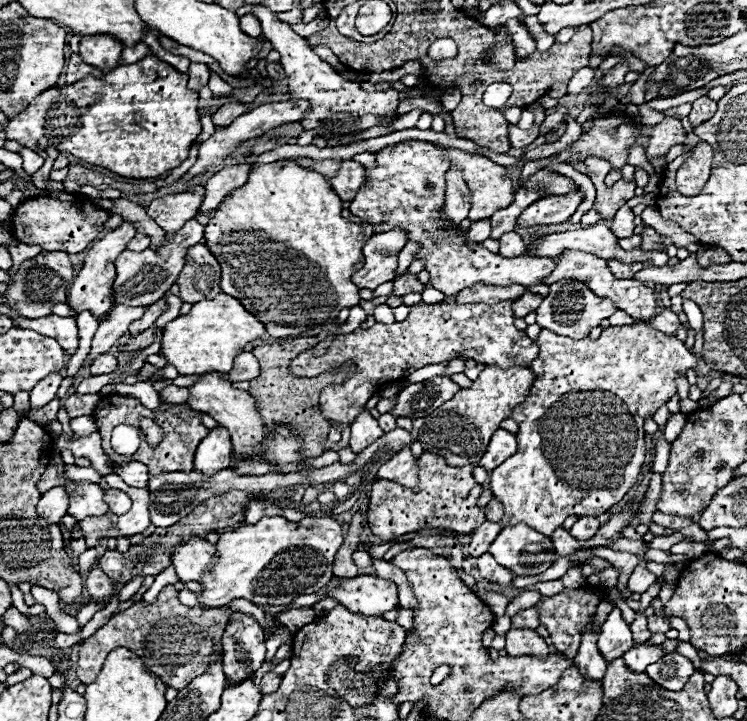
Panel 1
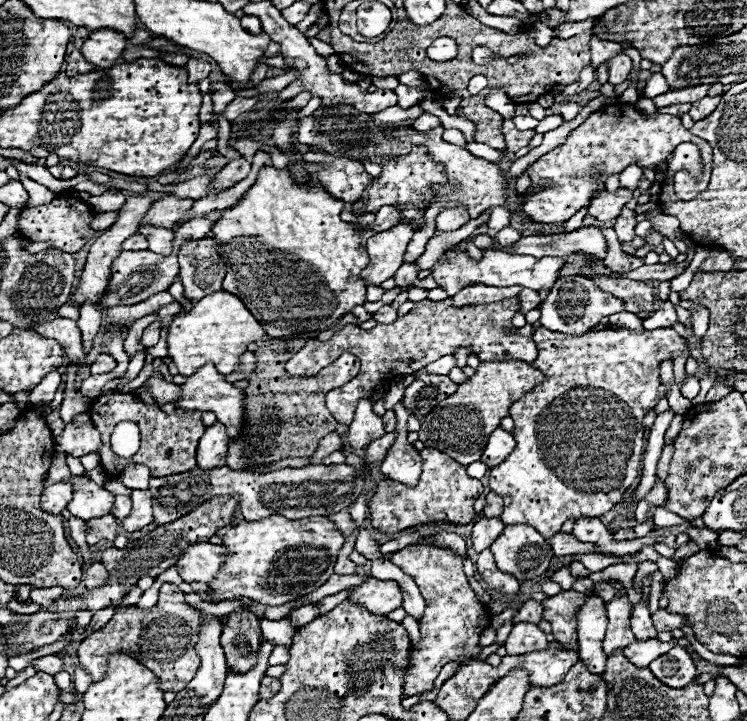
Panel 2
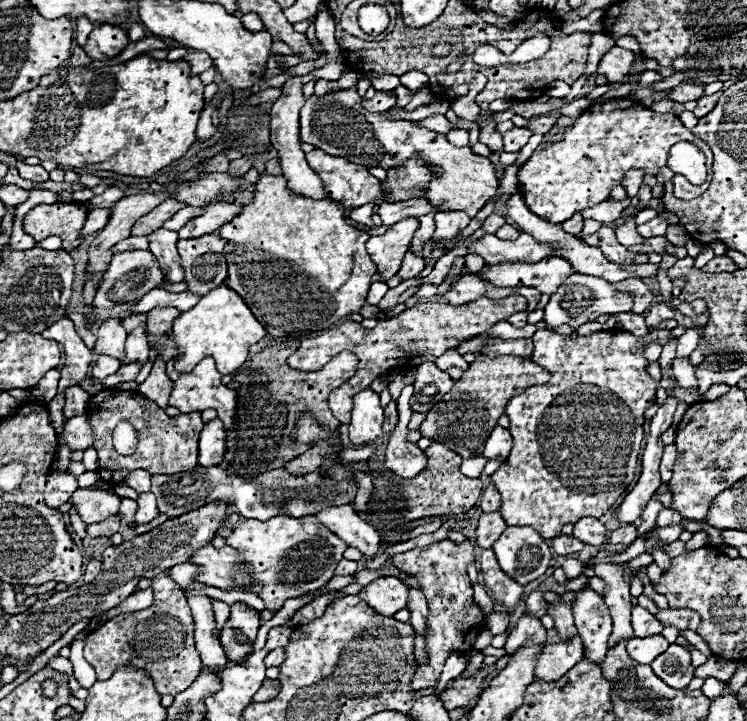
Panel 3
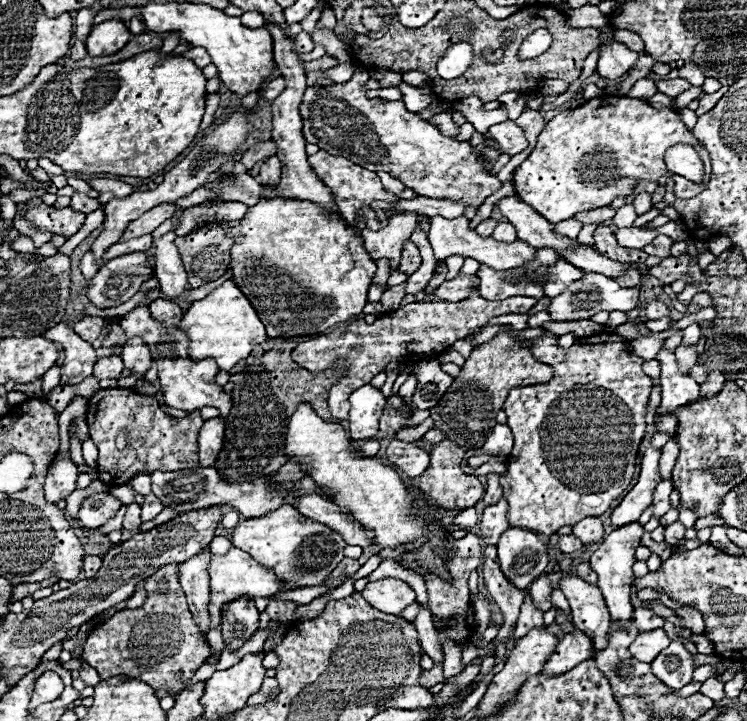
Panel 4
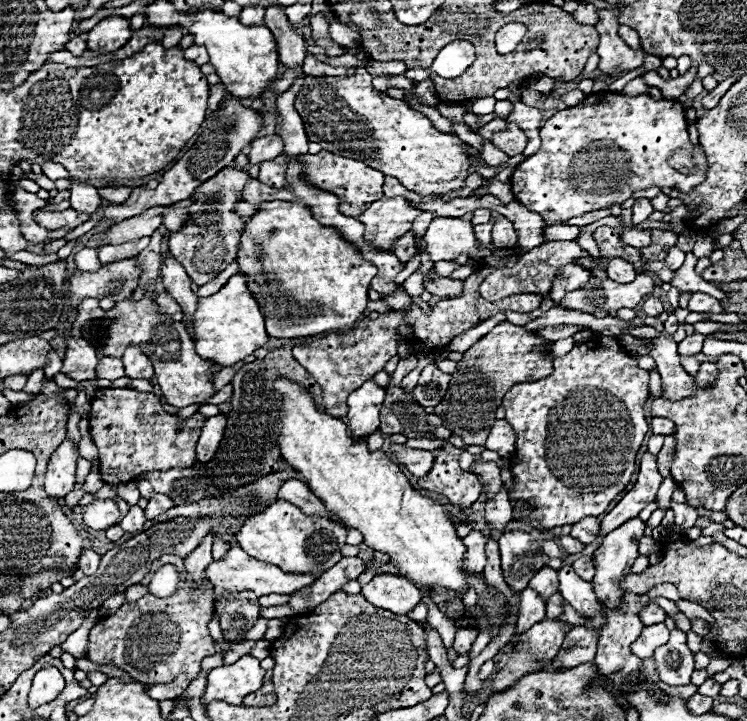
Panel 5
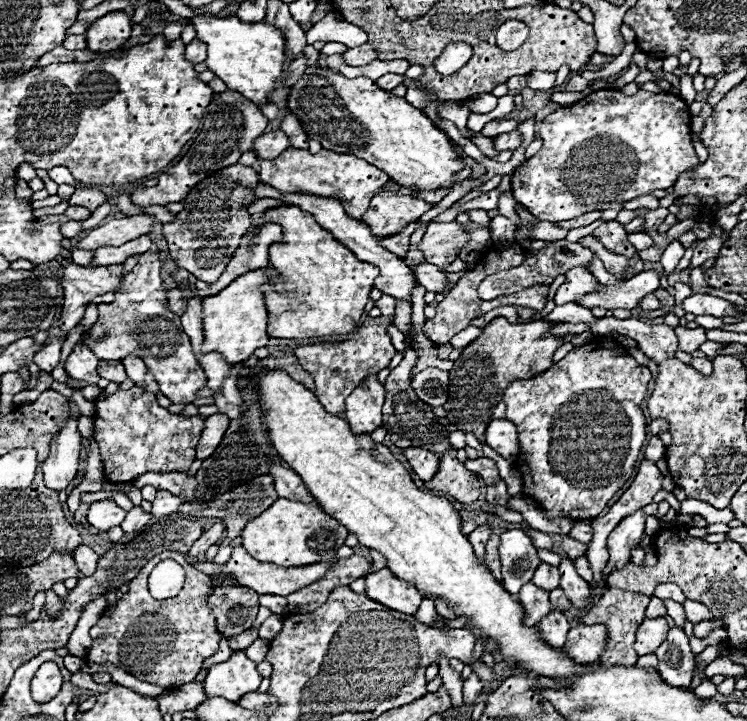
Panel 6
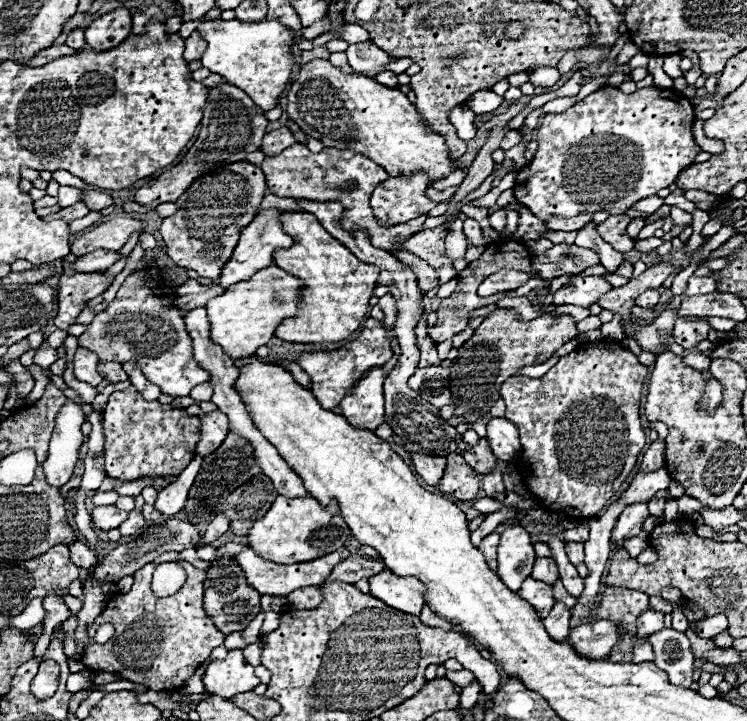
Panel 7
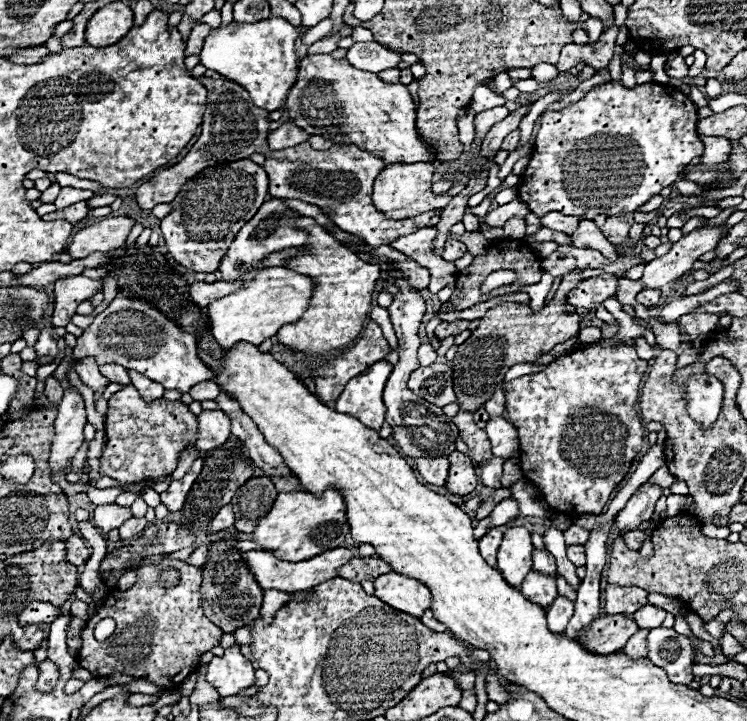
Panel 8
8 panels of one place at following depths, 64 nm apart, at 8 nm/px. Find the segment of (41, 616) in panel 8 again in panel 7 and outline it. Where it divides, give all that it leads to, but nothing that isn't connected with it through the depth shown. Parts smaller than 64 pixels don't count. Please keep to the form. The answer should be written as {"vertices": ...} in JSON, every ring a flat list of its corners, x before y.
{"vertices":[[32,600,32,602,24,608,22,614,12,616,10,624,12,624,14,628,18,628,18,630,28,630,28,628,32,628,34,624,40,624,40,622,44,620,44,616,46,616,46,610,42,608,42,600]]}

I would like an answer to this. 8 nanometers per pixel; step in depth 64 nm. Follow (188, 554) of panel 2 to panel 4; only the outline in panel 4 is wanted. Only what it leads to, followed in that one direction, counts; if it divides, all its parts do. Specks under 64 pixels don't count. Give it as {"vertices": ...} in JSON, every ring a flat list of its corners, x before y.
{"vertices":[[234,546,224,556,212,554,210,564,208,564,208,576,210,576,210,588,212,588,212,594,210,594,212,602,209,604,210,629,216,628,221,623,221,613,218,613,218,608,224,602,234,600,234,598,244,596,244,594,250,594,250,596,272,596,274,592,278,592,284,586,284,582,280,582,274,576,274,572,264,570,246,552,242,552,240,548,234,548]]}

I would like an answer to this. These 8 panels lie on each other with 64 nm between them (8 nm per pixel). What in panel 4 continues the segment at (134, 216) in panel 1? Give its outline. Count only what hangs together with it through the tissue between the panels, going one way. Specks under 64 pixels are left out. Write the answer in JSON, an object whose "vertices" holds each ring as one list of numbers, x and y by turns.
{"vertices":[[168,232,154,240,156,248,156,278,160,282,160,290,166,296,180,296,188,286,188,274,182,266,182,260,176,252,172,240,176,238,174,232]]}

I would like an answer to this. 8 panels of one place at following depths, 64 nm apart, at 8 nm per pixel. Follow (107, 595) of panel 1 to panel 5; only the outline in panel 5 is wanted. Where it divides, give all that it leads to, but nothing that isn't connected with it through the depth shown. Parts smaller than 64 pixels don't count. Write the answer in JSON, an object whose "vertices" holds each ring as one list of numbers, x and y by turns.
{"vertices":[[84,550,82,556,80,556,80,560,78,560,78,568,86,576,92,576,92,572,96,572,98,564,100,564,100,556,96,552,92,552,92,550]]}

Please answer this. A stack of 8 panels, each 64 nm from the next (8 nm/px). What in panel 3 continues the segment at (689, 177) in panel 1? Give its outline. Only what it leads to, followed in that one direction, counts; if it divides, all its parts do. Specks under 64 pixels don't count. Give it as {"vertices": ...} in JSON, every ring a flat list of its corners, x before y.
{"vertices":[[620,98,620,100,596,104,584,110,578,118,560,116,556,126,546,136,558,132,564,132,564,140,548,148,540,144,530,156,530,160,524,162,518,172,520,190,528,210,552,224,562,224,568,218,572,218,576,212,606,200,610,196,612,184,622,182,622,176,630,168,640,168,648,174,656,174,666,164,668,152,676,142,692,142,706,154,708,178,704,184,694,186,684,176,675,174,674,196,682,200,692,200,700,196,712,180,712,150,708,148,708,144,704,144,704,140,696,138,688,128,684,128,678,116,658,114,650,108,644,108,636,100]]}

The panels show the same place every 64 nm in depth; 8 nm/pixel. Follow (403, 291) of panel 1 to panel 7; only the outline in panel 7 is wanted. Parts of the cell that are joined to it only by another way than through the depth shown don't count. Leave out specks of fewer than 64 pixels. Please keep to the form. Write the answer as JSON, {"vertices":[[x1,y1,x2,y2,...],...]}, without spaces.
{"vertices":[[296,144,296,146,286,148,278,156,266,158,260,164,260,168,266,176,268,190,276,196,306,198,306,200,316,200,316,202,328,202,328,200,330,202,340,202,344,206,342,226,346,230,366,228,370,232,372,244,376,244,376,248,394,250,400,244,400,240,406,240,408,236,416,234,418,228,428,218,426,214,422,214,420,218,414,218,414,220,404,222,404,224,394,224,390,228,384,228,384,226,376,224,376,218,372,216,372,208,370,208,370,196,372,196,372,188,376,188,376,184,380,184,380,180,388,174,386,174,384,168,380,168,378,164,374,164,372,160,368,160,366,156,362,156,358,152,324,148,322,152,312,154,306,146]]}

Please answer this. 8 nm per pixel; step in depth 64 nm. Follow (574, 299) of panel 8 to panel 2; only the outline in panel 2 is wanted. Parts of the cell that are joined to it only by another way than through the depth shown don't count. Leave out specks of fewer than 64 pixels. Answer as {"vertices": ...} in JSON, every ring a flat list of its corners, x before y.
{"vertices":[[458,246,446,250,442,258,430,268,432,278,436,280,438,288,444,288,448,296,454,296,460,292,460,288,466,288,468,284,486,284,486,286,522,286,522,288,552,288,556,282,556,272,564,266,564,258,532,258,532,256,512,256,502,254,498,250,482,250,482,260,470,258,466,252,458,252]]}

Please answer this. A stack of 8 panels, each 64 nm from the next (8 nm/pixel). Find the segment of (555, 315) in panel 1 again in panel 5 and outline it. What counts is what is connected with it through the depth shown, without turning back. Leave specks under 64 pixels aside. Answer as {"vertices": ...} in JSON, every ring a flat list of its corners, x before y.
{"vertices":[[638,274,632,284,616,284,614,280,606,278,600,280,590,276,584,288,576,288,556,304,558,308,570,308,586,314,594,314,598,310,620,310,620,308,634,308,648,292,652,292,654,282,648,274]]}

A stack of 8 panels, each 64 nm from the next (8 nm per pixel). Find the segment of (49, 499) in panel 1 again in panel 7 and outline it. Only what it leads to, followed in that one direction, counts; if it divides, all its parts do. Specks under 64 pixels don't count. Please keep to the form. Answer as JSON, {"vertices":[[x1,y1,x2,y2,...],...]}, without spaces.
{"vertices":[[68,400,56,418,56,428,50,440,50,454,42,464,46,482,54,488,62,488,72,478,78,462,78,450,84,442,80,432,84,420,86,416,82,414,82,408,72,400]]}

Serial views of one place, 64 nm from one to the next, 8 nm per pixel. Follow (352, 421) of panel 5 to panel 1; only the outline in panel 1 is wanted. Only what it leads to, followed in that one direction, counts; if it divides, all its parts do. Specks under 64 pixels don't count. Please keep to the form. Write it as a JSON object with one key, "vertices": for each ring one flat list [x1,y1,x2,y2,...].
{"vertices":[[360,412,358,418,352,422,352,436,350,436,350,448,354,452,362,452,372,440,378,440,384,432,378,428,376,418,370,416,370,412]]}

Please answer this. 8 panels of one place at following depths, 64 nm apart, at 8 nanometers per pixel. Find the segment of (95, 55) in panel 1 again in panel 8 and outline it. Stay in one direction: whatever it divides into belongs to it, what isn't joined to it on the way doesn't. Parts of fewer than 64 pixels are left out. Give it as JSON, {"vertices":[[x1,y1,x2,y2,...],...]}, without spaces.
{"vertices":[[110,2,100,8,86,26,86,42,94,48,116,44,134,26,132,10,124,2]]}

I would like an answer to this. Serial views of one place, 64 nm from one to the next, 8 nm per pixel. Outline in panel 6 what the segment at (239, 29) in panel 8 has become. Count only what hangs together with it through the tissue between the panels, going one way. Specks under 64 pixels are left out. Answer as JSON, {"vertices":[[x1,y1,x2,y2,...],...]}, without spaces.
{"vertices":[[198,14,184,20,186,24,192,22,198,40,208,44,208,58,206,66,212,70,228,90,244,94,254,104,266,104,268,94,276,88,278,80,284,74,284,34,274,28,272,24,244,24,236,16,220,18,212,14]]}

